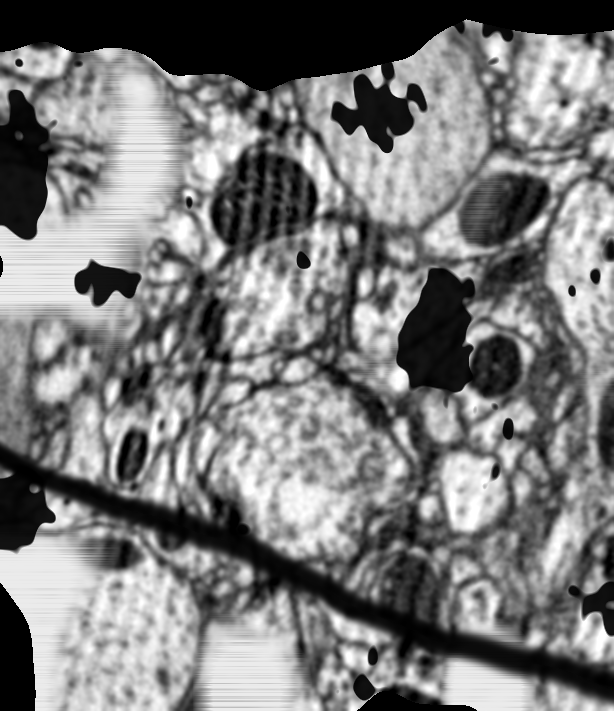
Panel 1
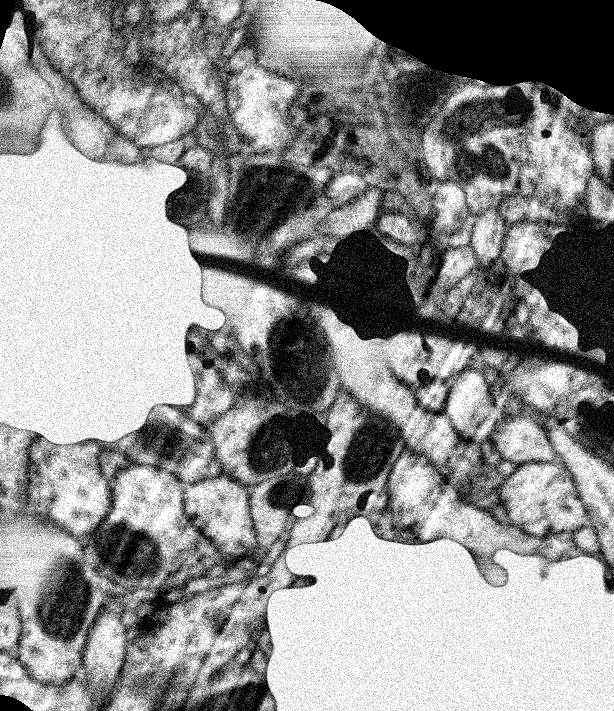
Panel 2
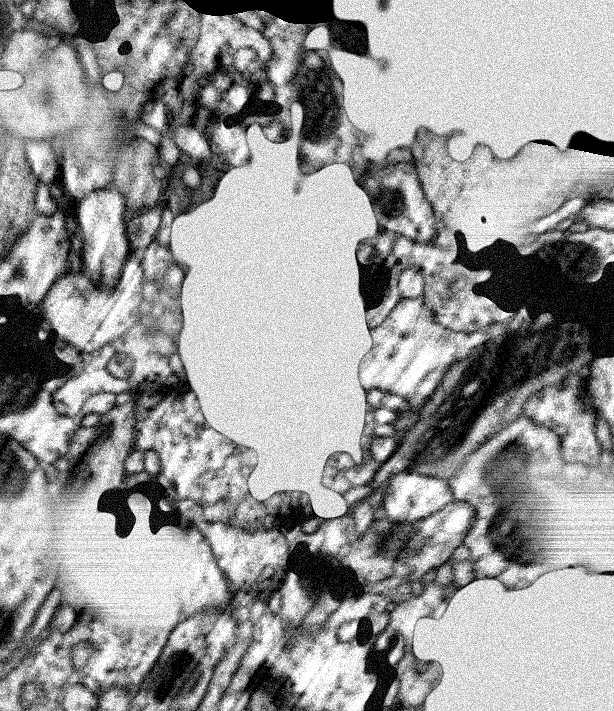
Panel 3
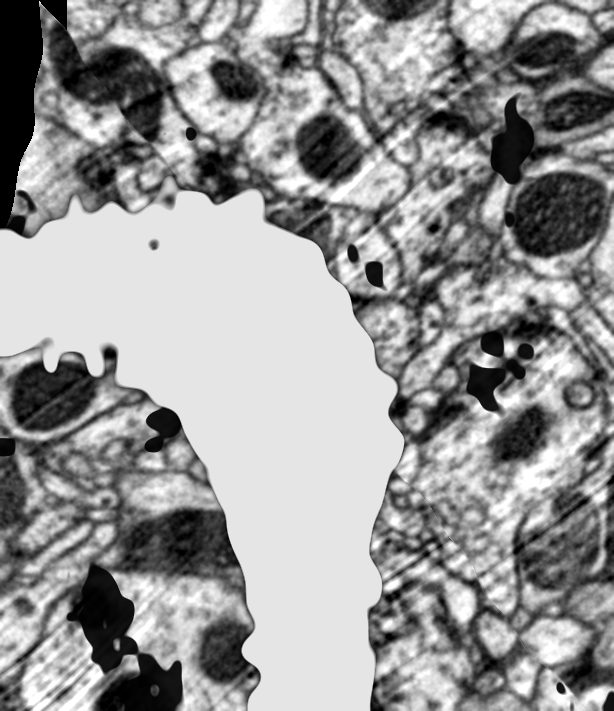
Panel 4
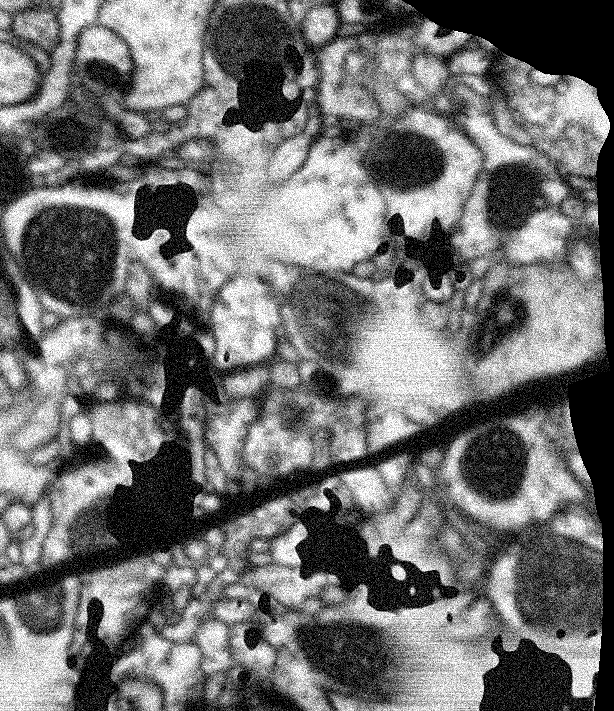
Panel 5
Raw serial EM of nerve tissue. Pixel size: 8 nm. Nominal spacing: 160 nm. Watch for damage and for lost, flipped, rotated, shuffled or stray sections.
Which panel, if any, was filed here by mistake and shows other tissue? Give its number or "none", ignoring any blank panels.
2

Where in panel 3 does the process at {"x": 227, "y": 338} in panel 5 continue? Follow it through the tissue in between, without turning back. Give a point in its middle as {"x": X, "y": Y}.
{"x": 411, "y": 495}

